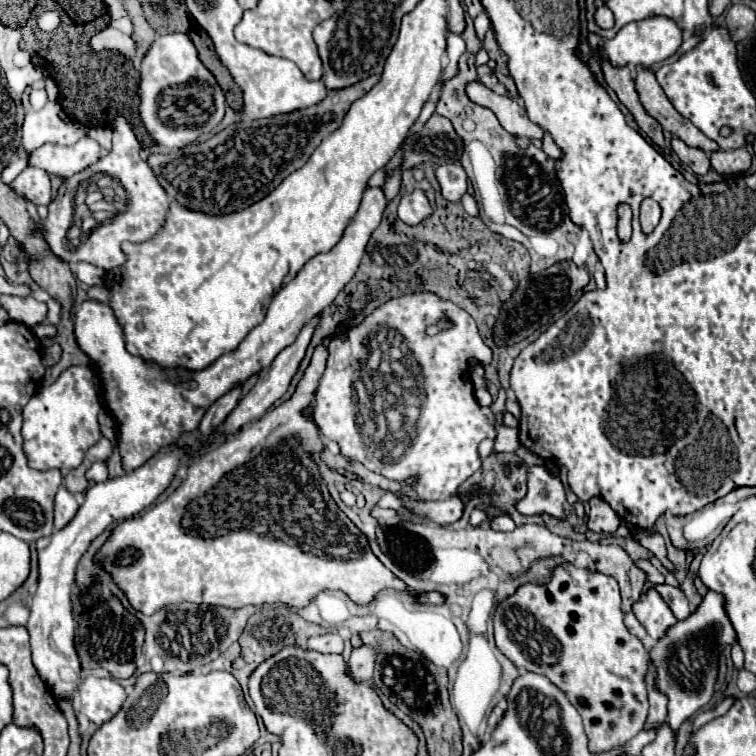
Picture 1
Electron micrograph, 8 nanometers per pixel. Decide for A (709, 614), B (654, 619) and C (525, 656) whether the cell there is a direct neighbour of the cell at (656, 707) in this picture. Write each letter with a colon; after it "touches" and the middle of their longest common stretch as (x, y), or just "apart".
A: touches (660, 692)
B: apart
C: touches (647, 696)

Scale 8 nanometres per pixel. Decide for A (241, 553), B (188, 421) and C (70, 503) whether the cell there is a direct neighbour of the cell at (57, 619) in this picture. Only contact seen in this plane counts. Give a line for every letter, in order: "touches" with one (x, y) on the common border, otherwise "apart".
A: touches (128, 518)
B: touches (149, 459)
C: touches (71, 519)

